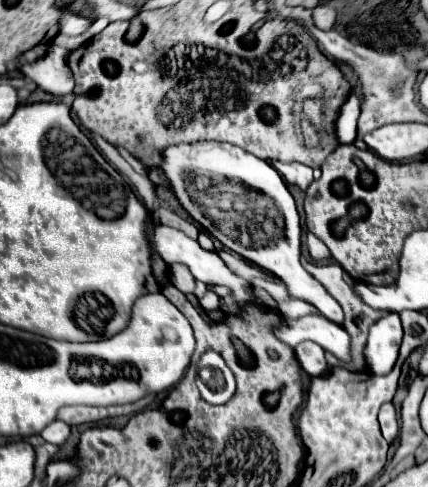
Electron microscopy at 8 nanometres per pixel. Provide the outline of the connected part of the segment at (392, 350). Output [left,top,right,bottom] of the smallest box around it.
[365,313,403,375]

